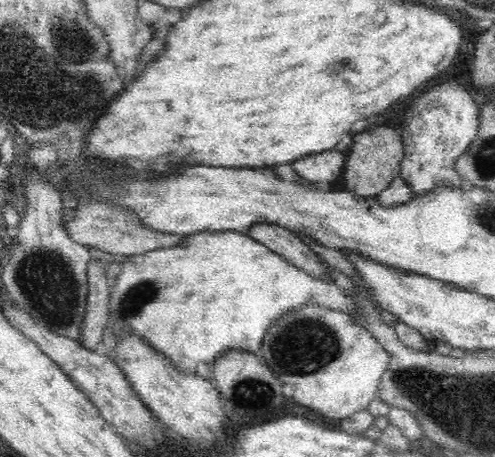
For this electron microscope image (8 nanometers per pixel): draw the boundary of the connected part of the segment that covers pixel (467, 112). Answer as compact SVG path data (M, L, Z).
M460 85L462 93L464 93L464 105L458 105L458 113L454 109L444 109L440 105L426 109L424 115L412 115L406 113L406 117L402 120L400 127L402 131L402 141L404 144L404 157L401 161L401 173L396 177L390 185L377 193L376 200L384 206L397 206L398 204L406 203L413 194L423 194L438 186L462 186L465 184L464 179L457 172L455 163L474 141L474 138L479 134L479 113L478 105L474 101L474 97L470 95L470 89L466 85Z

